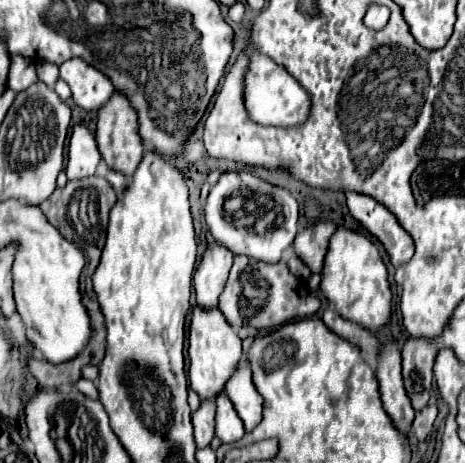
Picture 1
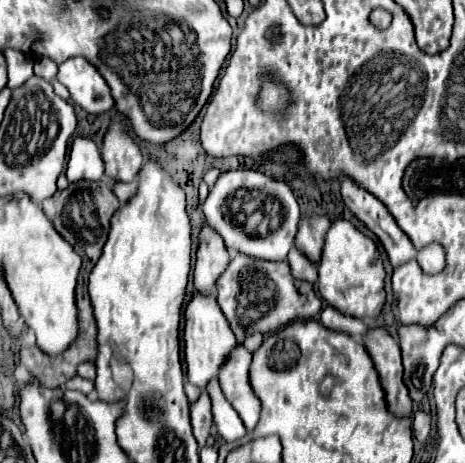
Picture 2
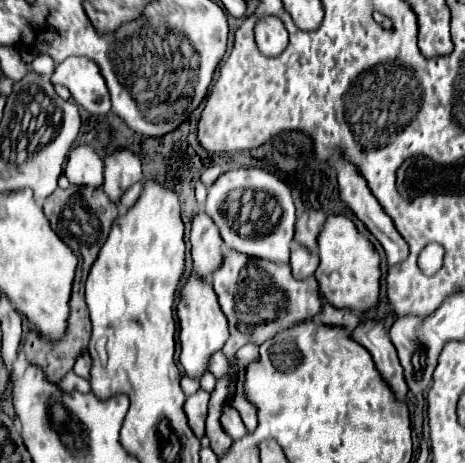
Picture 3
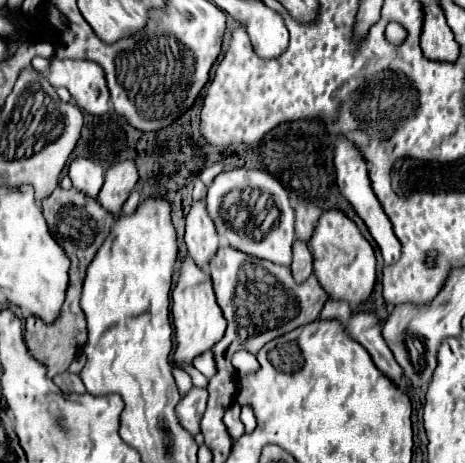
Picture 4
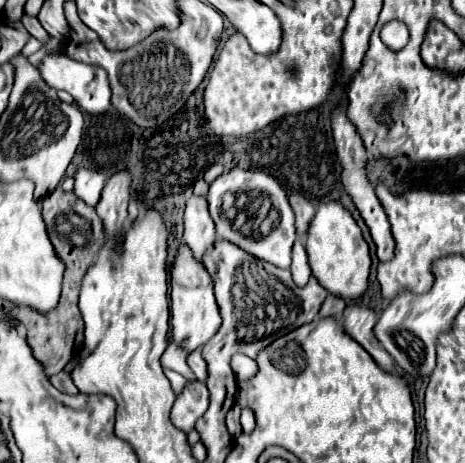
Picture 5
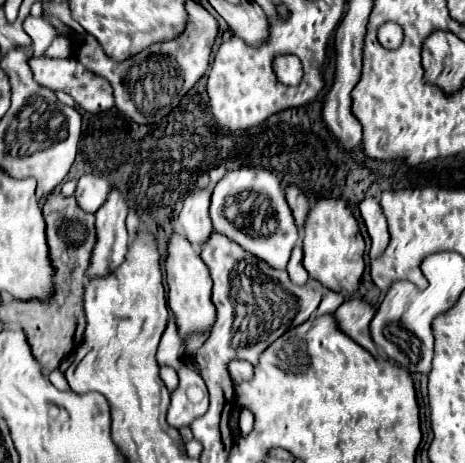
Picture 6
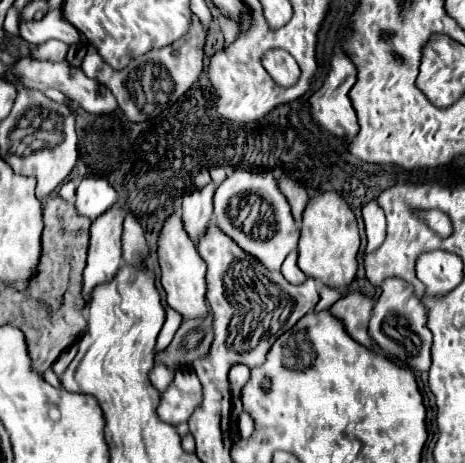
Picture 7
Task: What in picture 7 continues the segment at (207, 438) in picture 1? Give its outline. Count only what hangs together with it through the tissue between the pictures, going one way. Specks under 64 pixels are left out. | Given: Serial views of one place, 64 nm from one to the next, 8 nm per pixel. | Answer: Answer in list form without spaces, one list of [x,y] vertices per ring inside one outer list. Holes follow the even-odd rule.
[[[176,368],[176,378],[168,390],[162,392],[158,416],[166,424],[178,426],[188,422],[192,412],[200,406],[202,384],[192,368]]]

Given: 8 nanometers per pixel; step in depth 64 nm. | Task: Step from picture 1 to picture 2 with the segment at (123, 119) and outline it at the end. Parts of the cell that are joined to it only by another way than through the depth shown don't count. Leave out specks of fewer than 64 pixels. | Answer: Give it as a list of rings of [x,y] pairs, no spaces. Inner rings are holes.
[[[118,112],[116,116],[112,118],[104,138],[102,138],[102,160],[106,164],[106,174],[112,178],[112,180],[120,180],[120,182],[132,182],[138,172],[140,172],[140,166],[142,166],[142,154],[140,154],[140,148],[138,144],[132,140],[132,136],[128,134],[126,130],[126,124],[122,118],[118,118]]]

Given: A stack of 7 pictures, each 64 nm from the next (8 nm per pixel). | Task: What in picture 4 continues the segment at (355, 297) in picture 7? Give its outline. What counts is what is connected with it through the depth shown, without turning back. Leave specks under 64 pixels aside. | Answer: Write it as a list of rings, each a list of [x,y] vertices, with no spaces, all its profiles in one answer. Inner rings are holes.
[[[360,312],[350,318],[346,330],[358,344],[362,344],[368,350],[368,354],[372,356],[378,370],[400,388],[402,386],[402,368],[396,364],[392,350],[388,348],[388,344],[382,338],[380,320],[370,312]]]

